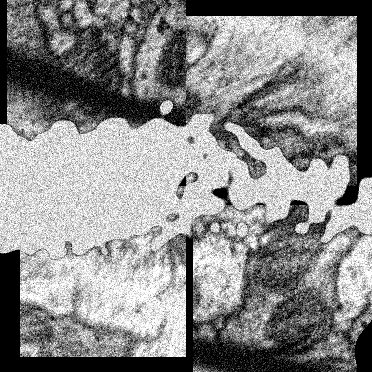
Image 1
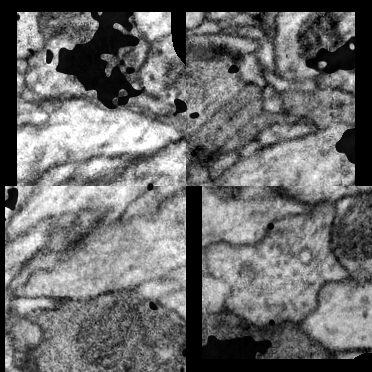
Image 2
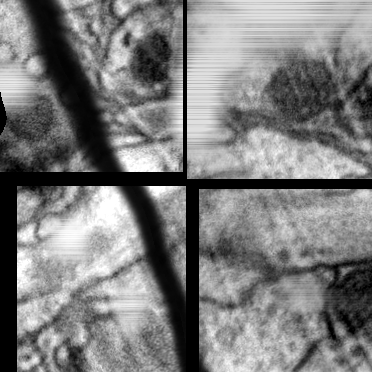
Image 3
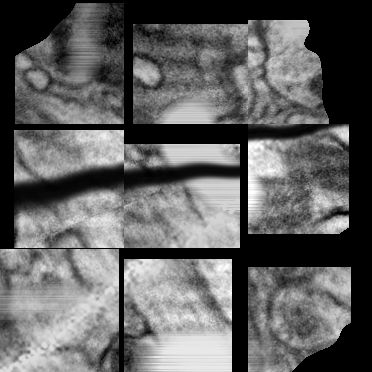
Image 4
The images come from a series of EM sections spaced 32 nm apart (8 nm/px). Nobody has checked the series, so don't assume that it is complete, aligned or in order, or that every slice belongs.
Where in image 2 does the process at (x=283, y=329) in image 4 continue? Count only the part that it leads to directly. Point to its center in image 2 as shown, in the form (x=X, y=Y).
(x=170, y=74)

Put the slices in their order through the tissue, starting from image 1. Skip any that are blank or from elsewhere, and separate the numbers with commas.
1, 3, 4, 2

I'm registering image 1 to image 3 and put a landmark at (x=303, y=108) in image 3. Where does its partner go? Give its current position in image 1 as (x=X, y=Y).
(x=308, y=339)

